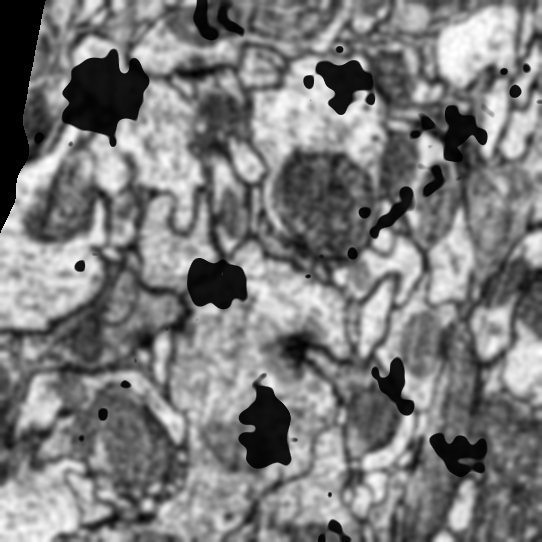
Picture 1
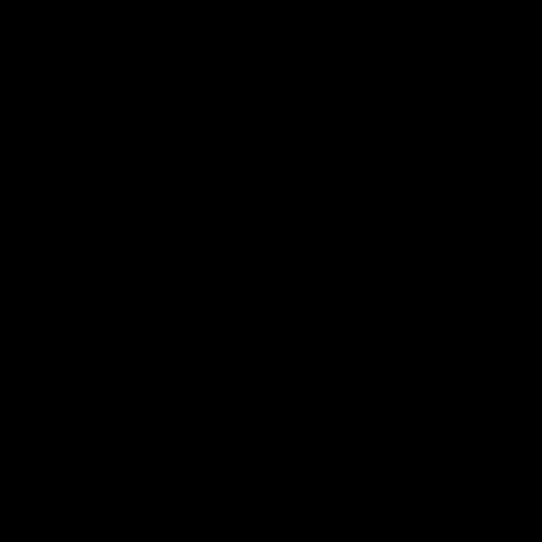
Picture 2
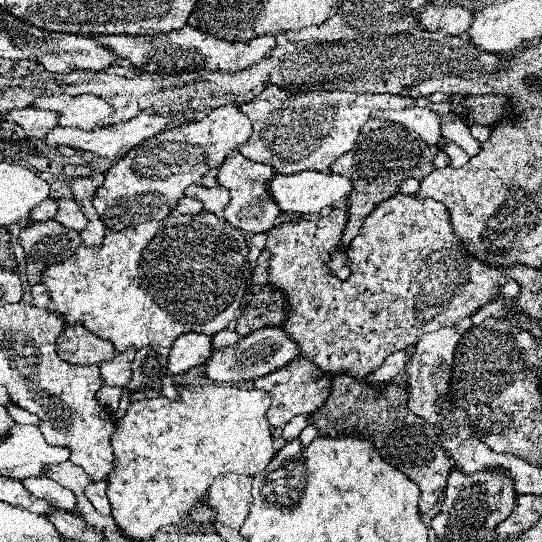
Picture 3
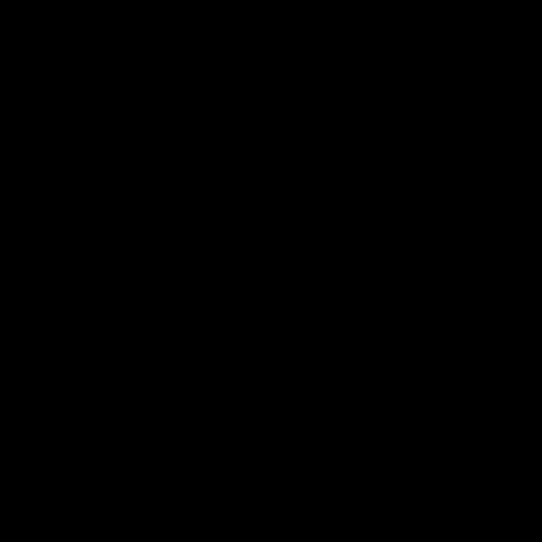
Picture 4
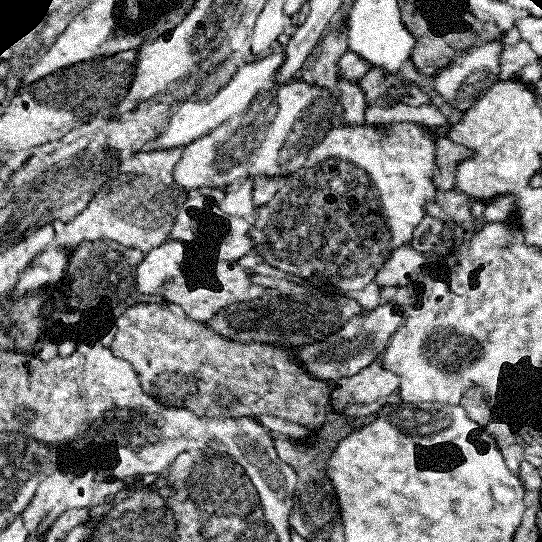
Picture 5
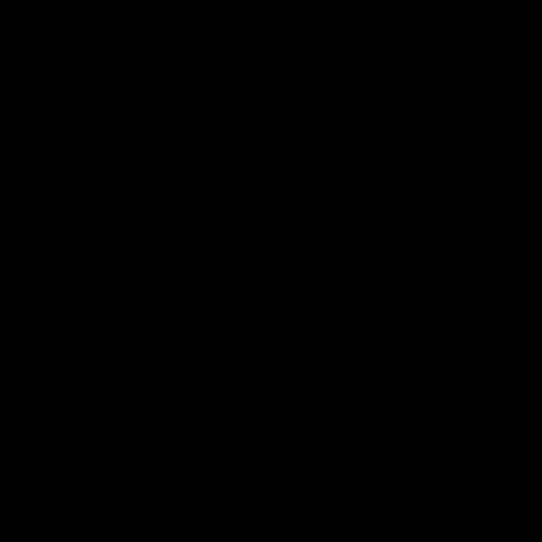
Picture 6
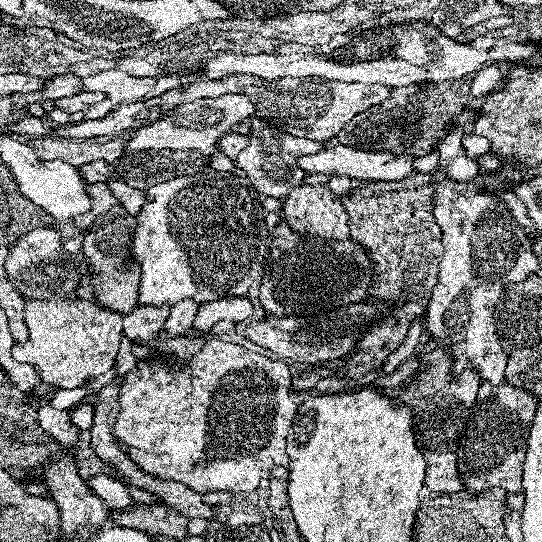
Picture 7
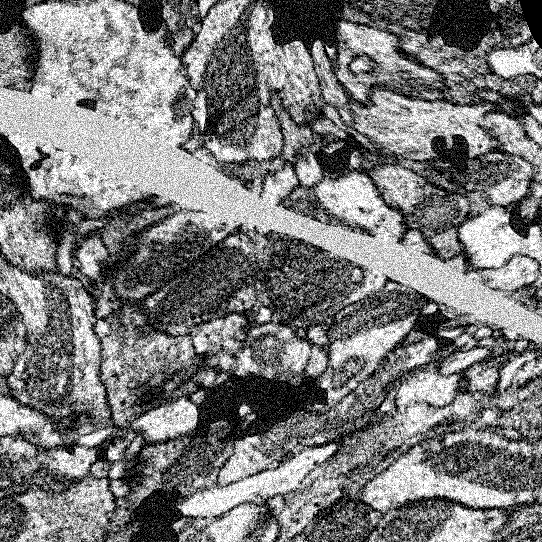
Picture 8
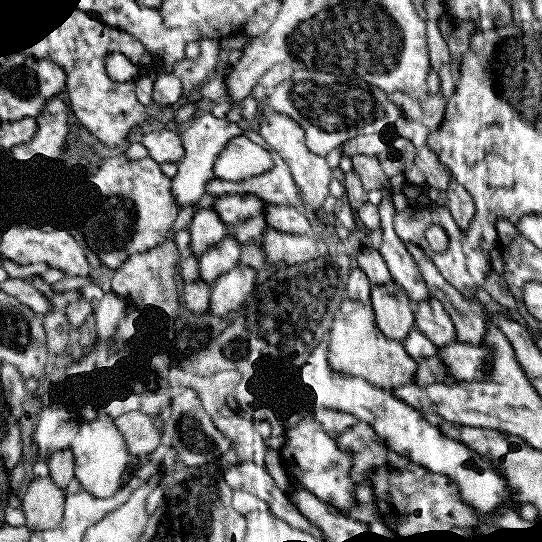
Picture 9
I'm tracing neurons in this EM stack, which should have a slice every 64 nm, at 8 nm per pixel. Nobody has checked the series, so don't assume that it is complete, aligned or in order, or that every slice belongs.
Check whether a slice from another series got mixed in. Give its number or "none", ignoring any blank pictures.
9

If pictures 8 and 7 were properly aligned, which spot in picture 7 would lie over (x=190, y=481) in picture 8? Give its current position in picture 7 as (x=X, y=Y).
(x=411, y=100)

